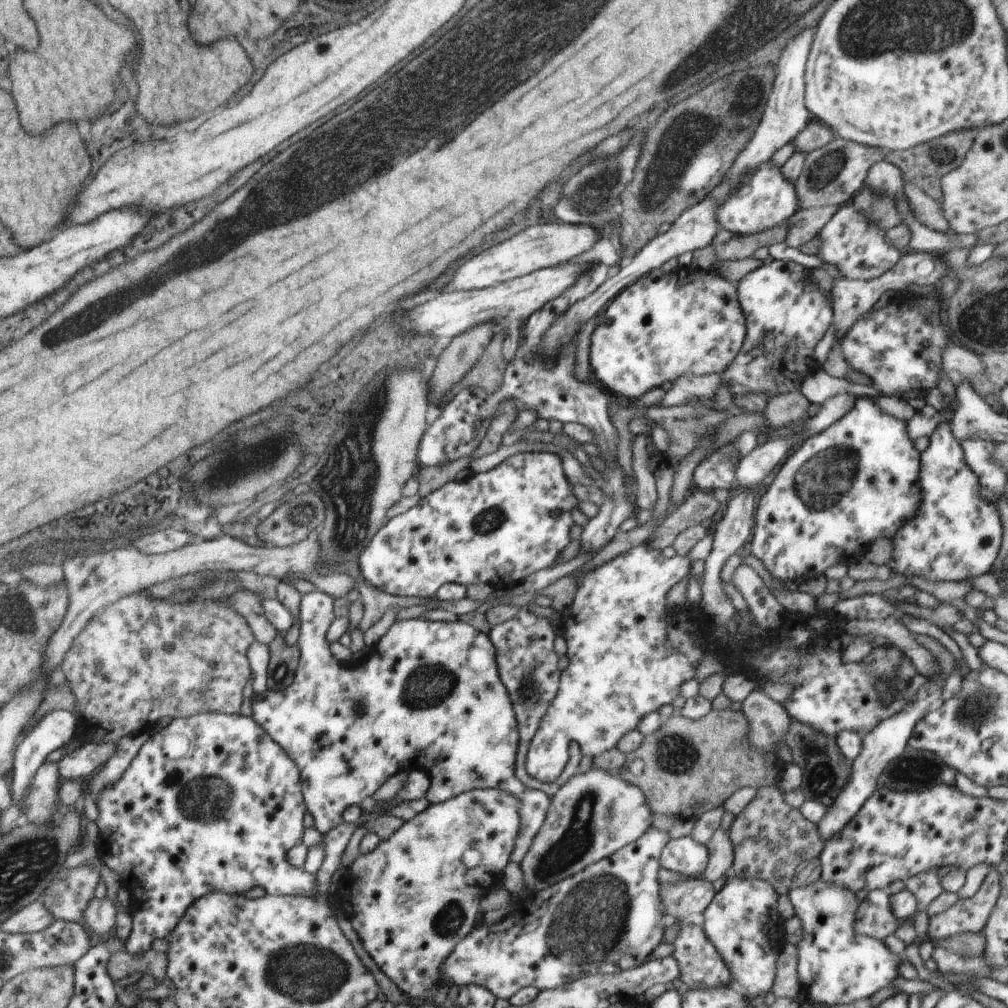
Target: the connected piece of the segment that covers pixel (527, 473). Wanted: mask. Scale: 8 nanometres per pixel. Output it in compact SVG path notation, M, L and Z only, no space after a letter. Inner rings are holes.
M545 451L514 454L500 462L495 468L483 473L475 473L463 482L452 481L446 483L438 490L421 498L407 512L391 518L374 535L369 546L363 549L362 554L360 554L358 558L359 572L372 587L382 589L385 593L396 596L434 597L439 588L446 583L467 585L486 582L495 588L510 590L515 585L526 584L526 580L530 580L530 576L538 576L538 570L542 570L542 568L558 568L558 564L562 564L560 562L562 554L564 554L564 560L566 560L566 552L570 552L570 540L574 540L574 508L578 508L579 502L573 493L570 476L566 476L566 460L562 460L562 456Z

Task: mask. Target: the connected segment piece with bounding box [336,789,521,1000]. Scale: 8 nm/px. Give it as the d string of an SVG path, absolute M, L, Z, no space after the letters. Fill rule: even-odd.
M474 789L473 791L466 791L458 796L446 799L444 802L430 804L425 811L405 821L388 840L380 841L376 849L364 856L360 855L350 866L342 880L341 888L338 890L336 898L338 896L341 897L342 911L351 920L364 950L376 962L378 968L392 982L395 982L402 992L405 992L404 994L408 1000L416 998L429 998L431 1000L440 986L442 986L441 968L445 966L445 960L449 958L457 944L472 931L476 914L480 910L480 898L486 896L492 886L496 886L496 884L502 881L502 870L506 868L508 860L512 860L514 847L517 846L518 835L521 835L521 808L519 807L518 798L500 789ZM471 848L479 850L482 854L482 862L474 868L468 868L462 861L462 854Z

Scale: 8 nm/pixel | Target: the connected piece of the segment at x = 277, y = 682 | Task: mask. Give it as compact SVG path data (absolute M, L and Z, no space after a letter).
M284 634L271 644L271 665L269 666L270 690L284 690L290 688L296 680L299 666L301 665L301 648L286 646Z

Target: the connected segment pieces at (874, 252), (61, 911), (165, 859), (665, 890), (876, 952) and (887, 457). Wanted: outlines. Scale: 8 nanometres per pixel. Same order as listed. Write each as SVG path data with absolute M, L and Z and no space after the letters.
M852 202L840 206L830 222L820 231L820 252L817 255L824 263L837 265L844 278L870 281L891 270L902 256L901 252L885 241L885 232L872 225L853 206Z
M78 866L70 871L65 880L58 880L46 892L44 902L57 919L75 923L85 922L86 911L96 899L100 872Z
M207 712L202 713L193 717L184 717L182 719L173 719L172 723L170 723L166 728L162 729L159 733L151 736L148 739L148 742L142 747L142 750L137 754L137 757L134 759L132 766L128 769L128 772L125 772L120 781L118 781L112 788L108 788L105 790L101 798L98 802L98 808L100 812L100 816L96 821L100 828L100 838L99 838L99 858L103 863L108 865L109 868L114 870L118 876L120 876L120 882L124 888L131 892L134 907L133 907L133 928L129 938L126 941L126 948L135 955L145 955L149 953L154 948L154 942L158 940L158 938L166 938L176 930L176 927L181 923L181 920L186 916L186 913L190 910L190 907L193 906L194 903L197 903L201 898L208 896L210 893L236 893L244 895L248 890L252 890L252 888L263 888L270 895L312 895L312 896L320 896L320 878L318 875L311 873L306 870L306 868L301 869L295 866L292 866L290 862L288 862L288 854L293 848L296 848L298 845L304 844L305 834L307 831L306 824L304 824L304 820L306 820L306 812L308 812L308 804L305 799L305 787L304 787L304 778L301 773L301 768L297 761L293 759L289 755L289 752L277 741L274 740L274 737L261 725L258 724L258 721L254 717L248 716L238 716L231 715L223 712Z
M705 878L686 879L661 886L661 899L669 921L696 920L713 902L716 891Z
M818 879L803 889L792 889L789 897L795 915L802 921L803 938L796 945L802 998L807 997L814 1002L824 1002L831 1006L853 1003L860 999L869 999L877 990L888 986L891 980L900 976L901 964L906 963L906 957L890 953L884 941L857 932L856 916L860 904L852 890Z
M862 393L855 400L852 410L840 420L831 424L817 435L808 437L801 443L800 448L786 459L782 468L778 470L766 493L760 498L758 508L754 515L755 523L753 538L750 544L751 554L754 555L766 567L774 579L780 582L794 581L798 585L818 575L824 575L826 568L835 564L852 564L865 556L868 546L877 538L891 538L896 535L902 526L910 519L917 518L922 510L922 486L920 486L920 454L912 446L908 434L906 434L906 422L890 416L881 411L881 406L873 398L862 398Z

